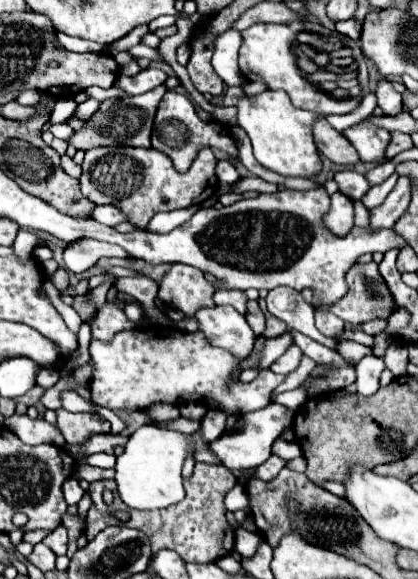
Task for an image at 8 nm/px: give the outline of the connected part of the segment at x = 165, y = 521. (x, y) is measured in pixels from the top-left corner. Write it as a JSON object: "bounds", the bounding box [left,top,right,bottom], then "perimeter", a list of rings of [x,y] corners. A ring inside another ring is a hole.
{"bounds":[129,462,237,562],"perimeter":[[[197,462],[193,474],[185,480],[187,496],[183,502],[169,506],[165,510],[129,510],[131,520],[129,528],[137,528],[145,532],[151,540],[151,550],[157,554],[163,548],[175,550],[185,562],[215,562],[227,554],[231,554],[235,546],[235,530],[229,526],[225,518],[223,498],[237,484],[237,478],[225,466],[201,464]]]}

